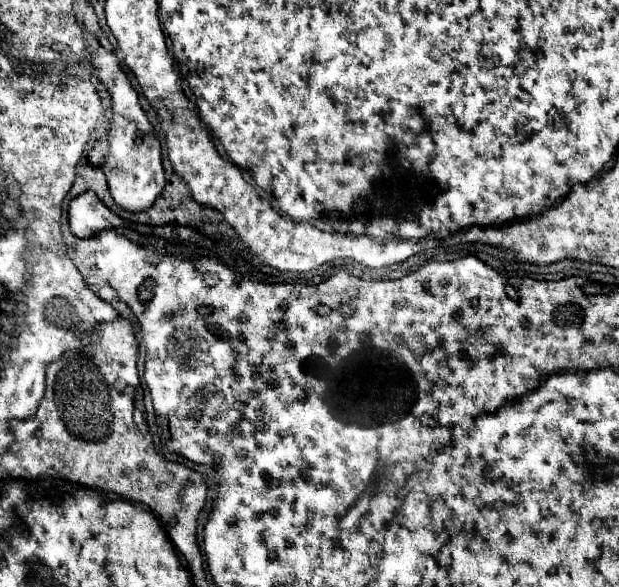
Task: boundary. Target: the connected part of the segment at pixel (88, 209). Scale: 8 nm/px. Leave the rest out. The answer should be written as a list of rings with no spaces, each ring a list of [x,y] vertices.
[[[83,192],[69,204],[69,224],[71,232],[79,238],[91,238],[95,232],[123,226],[125,220],[121,220],[113,210],[109,210],[95,194]]]

